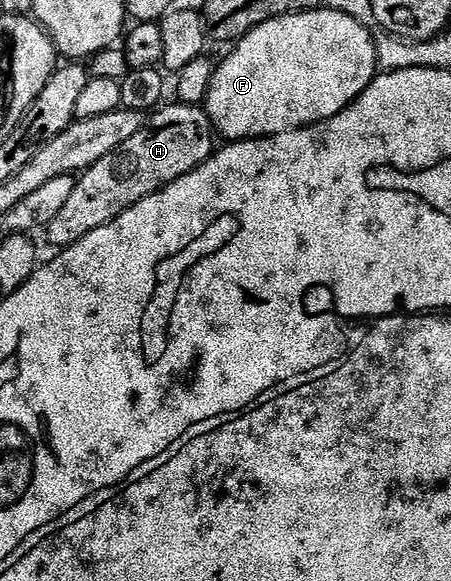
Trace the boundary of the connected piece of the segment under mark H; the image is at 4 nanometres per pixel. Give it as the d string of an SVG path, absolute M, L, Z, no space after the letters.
M171 102L159 107L147 119L138 134L128 138L124 146L112 150L108 158L100 158L96 166L81 173L75 189L59 214L44 229L44 235L61 250L80 242L84 234L92 234L100 226L112 222L124 210L136 206L144 198L156 194L166 185L196 170L216 151L216 133L206 116L206 109L193 104Z

